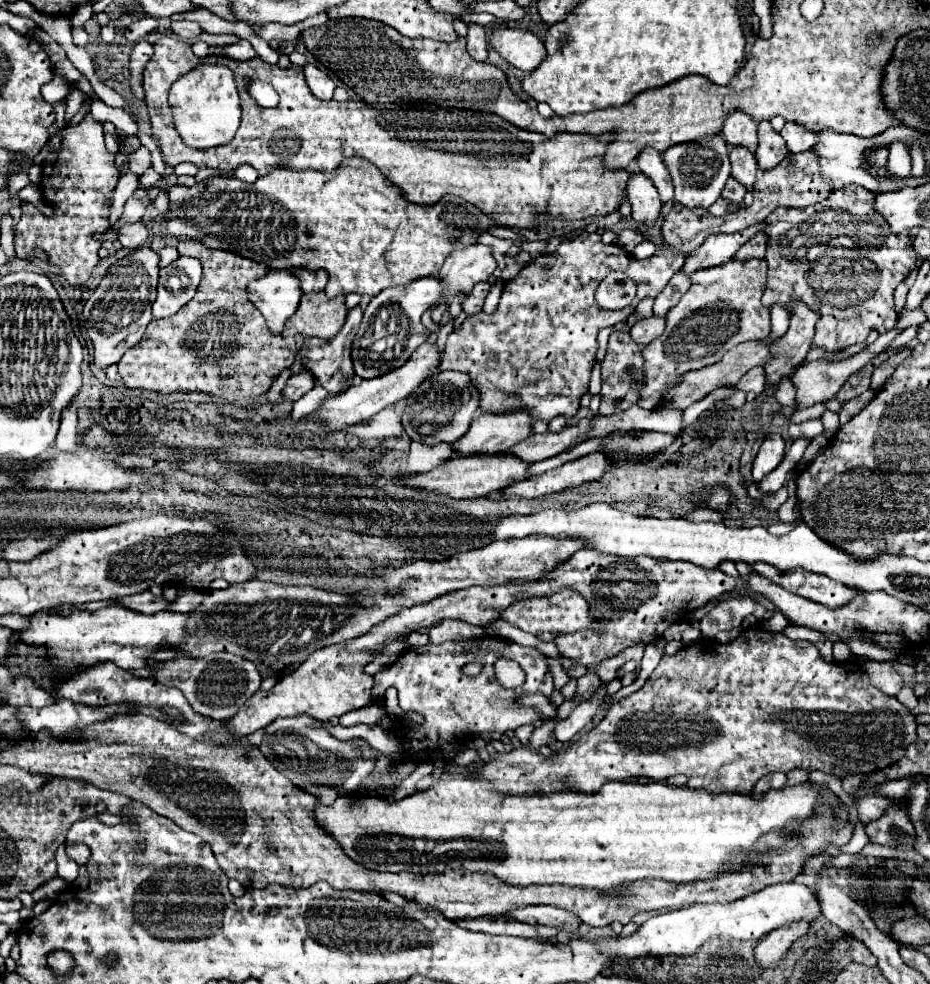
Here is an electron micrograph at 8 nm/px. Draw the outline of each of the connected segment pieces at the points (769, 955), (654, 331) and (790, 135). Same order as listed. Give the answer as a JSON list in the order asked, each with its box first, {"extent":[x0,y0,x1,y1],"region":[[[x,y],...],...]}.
[{"extent":[757,924,809,964],"region":[[[791,924],[791,928],[777,928],[763,942],[757,944],[757,962],[777,964],[791,944],[809,932],[809,924]]]},{"extent":[629,316,665,346],"region":[[[651,316],[651,318],[639,320],[639,322],[631,328],[629,334],[631,334],[631,338],[633,338],[639,346],[647,346],[647,344],[653,342],[663,330],[665,330],[665,318]]]},{"extent":[781,122,817,154],"region":[[[791,122],[785,124],[785,128],[781,130],[781,136],[785,138],[791,154],[805,152],[817,144],[817,136],[813,132],[809,132],[807,128],[803,128],[799,124],[791,124]]]}]

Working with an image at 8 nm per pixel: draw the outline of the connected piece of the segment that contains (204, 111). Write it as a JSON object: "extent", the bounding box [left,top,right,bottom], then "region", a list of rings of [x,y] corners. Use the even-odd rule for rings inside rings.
{"extent":[169,64,241,150],"region":[[[219,64],[197,66],[189,74],[181,76],[171,86],[169,104],[173,108],[175,128],[181,134],[183,142],[191,148],[197,148],[197,150],[223,146],[223,144],[231,142],[237,128],[239,128],[239,122],[241,122],[241,106],[239,106],[239,96],[237,96],[233,72],[225,66],[219,66]]]}

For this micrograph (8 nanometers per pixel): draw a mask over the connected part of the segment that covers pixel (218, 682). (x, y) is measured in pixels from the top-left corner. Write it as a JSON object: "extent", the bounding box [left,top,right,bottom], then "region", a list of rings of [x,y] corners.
{"extent":[145,652,261,720],"region":[[[227,652],[209,654],[199,660],[179,656],[179,658],[161,662],[157,668],[155,668],[155,662],[151,660],[151,664],[145,664],[145,666],[153,670],[153,678],[157,682],[181,690],[187,702],[191,704],[191,708],[197,714],[207,716],[211,720],[227,720],[235,716],[235,712],[239,712],[239,708],[259,690],[259,684],[261,684],[261,676],[255,664]]]}

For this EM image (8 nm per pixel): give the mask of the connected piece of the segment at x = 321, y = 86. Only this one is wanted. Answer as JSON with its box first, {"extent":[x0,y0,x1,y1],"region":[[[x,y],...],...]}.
{"extent":[303,64,335,100],"region":[[[307,64],[303,70],[305,70],[305,80],[307,80],[311,94],[315,94],[319,100],[331,100],[333,90],[335,90],[333,80],[323,70],[315,68],[313,64]]]}

